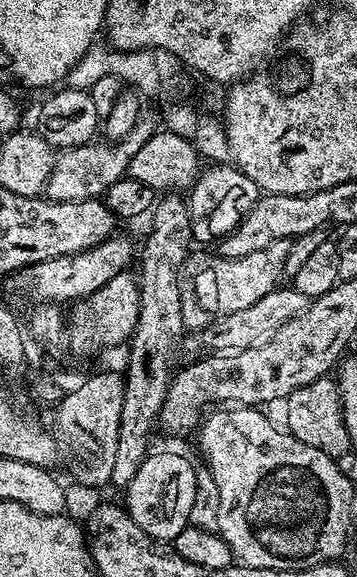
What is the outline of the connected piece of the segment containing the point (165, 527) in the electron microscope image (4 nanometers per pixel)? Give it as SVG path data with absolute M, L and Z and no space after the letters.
M154 453L144 458L132 481L127 484L125 508L141 531L156 541L171 543L190 522L197 469L179 453Z

